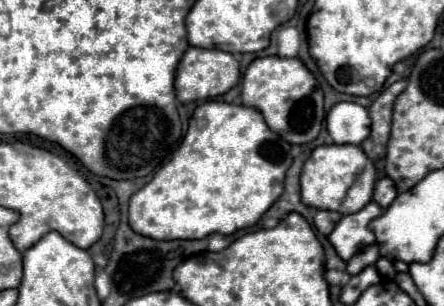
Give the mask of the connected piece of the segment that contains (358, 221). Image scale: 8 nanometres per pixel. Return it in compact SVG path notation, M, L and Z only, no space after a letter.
M370 201L364 209L352 215L344 215L336 229L330 233L330 243L338 251L338 255L348 261L354 253L358 253L362 247L374 243L374 233L368 229L368 223L376 217L380 217L384 209Z

